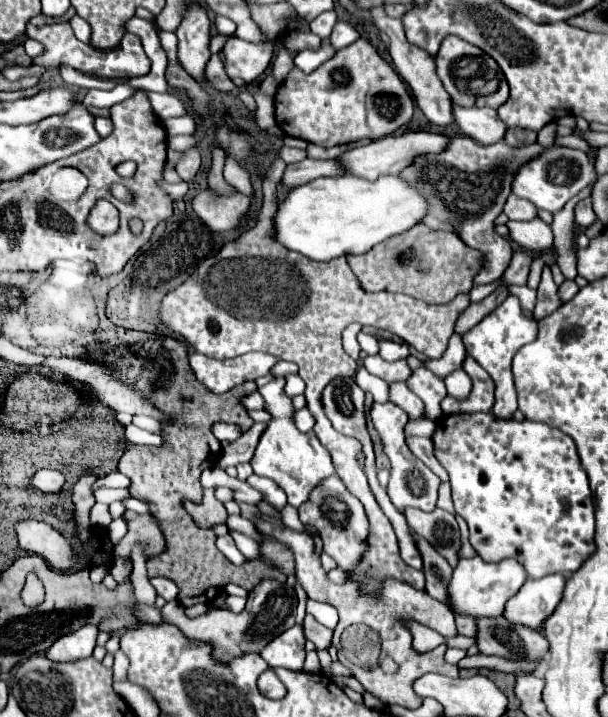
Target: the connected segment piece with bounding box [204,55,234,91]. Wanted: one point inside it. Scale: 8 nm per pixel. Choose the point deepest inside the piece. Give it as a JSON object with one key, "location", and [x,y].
{"location":[215,73]}

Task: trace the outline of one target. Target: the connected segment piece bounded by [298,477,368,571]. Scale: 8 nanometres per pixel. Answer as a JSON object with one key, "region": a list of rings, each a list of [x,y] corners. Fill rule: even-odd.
{"region":[[[338,477],[324,479],[322,485],[318,485],[310,493],[308,501],[298,507],[298,513],[300,513],[300,521],[304,525],[316,527],[316,531],[322,535],[322,541],[324,541],[324,553],[328,553],[332,559],[336,559],[340,569],[348,571],[358,563],[358,557],[366,549],[366,533],[368,533],[366,515],[364,515],[362,503],[358,503],[346,491],[346,487],[342,485],[342,481]]]}

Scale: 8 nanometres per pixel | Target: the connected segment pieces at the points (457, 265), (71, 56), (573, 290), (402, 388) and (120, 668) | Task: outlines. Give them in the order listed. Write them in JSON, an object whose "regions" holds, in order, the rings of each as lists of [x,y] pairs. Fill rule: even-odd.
{"regions":[[[[426,225],[394,235],[362,255],[346,257],[350,269],[366,291],[406,293],[426,303],[450,303],[460,293],[470,293],[472,277],[480,269],[480,253],[468,249],[456,233],[432,231]]],[[[28,23],[26,27],[26,35],[40,41],[44,45],[44,53],[34,57],[32,63],[34,65],[42,65],[46,69],[56,69],[60,65],[70,65],[74,67],[76,71],[82,71],[86,75],[94,75],[99,78],[122,78],[130,79],[130,77],[140,77],[140,75],[146,75],[150,71],[150,61],[142,49],[142,43],[140,43],[140,37],[132,35],[132,33],[126,33],[120,41],[120,45],[116,49],[110,49],[110,51],[104,51],[104,49],[96,49],[88,43],[82,43],[76,39],[70,23],[52,23],[52,25],[42,25],[42,27],[36,27],[32,23]]],[[[564,281],[560,287],[558,287],[558,297],[566,303],[566,301],[570,301],[574,295],[578,293],[578,285],[574,283],[574,281]]],[[[392,383],[390,385],[390,401],[398,403],[410,415],[410,419],[422,417],[424,403],[404,383]]],[[[118,649],[116,651],[116,659],[114,659],[114,679],[126,679],[126,671],[128,671],[128,659]]]]}

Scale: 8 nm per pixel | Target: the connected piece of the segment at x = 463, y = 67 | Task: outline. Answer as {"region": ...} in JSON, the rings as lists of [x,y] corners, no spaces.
{"region":[[[448,35],[442,39],[440,51],[436,55],[436,73],[444,85],[444,89],[448,91],[452,105],[458,107],[492,107],[498,109],[500,105],[506,103],[508,97],[508,81],[500,69],[500,65],[486,55],[482,49],[478,49],[476,45]]]}

